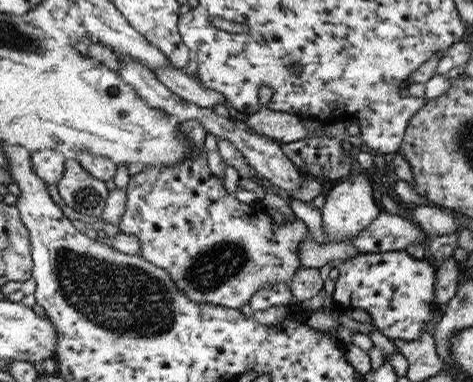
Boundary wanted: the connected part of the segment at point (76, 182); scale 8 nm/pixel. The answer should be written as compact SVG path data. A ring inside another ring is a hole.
M66 156L62 175L55 184L58 194L66 206L80 214L101 215L108 193L104 182L92 177L72 156Z

